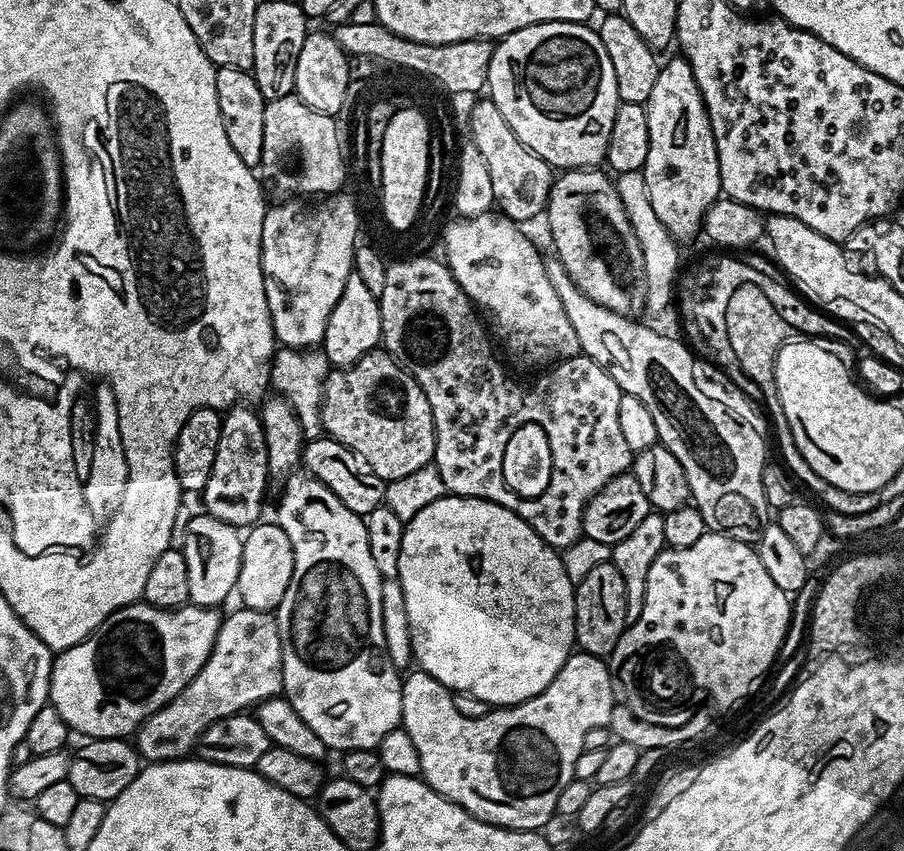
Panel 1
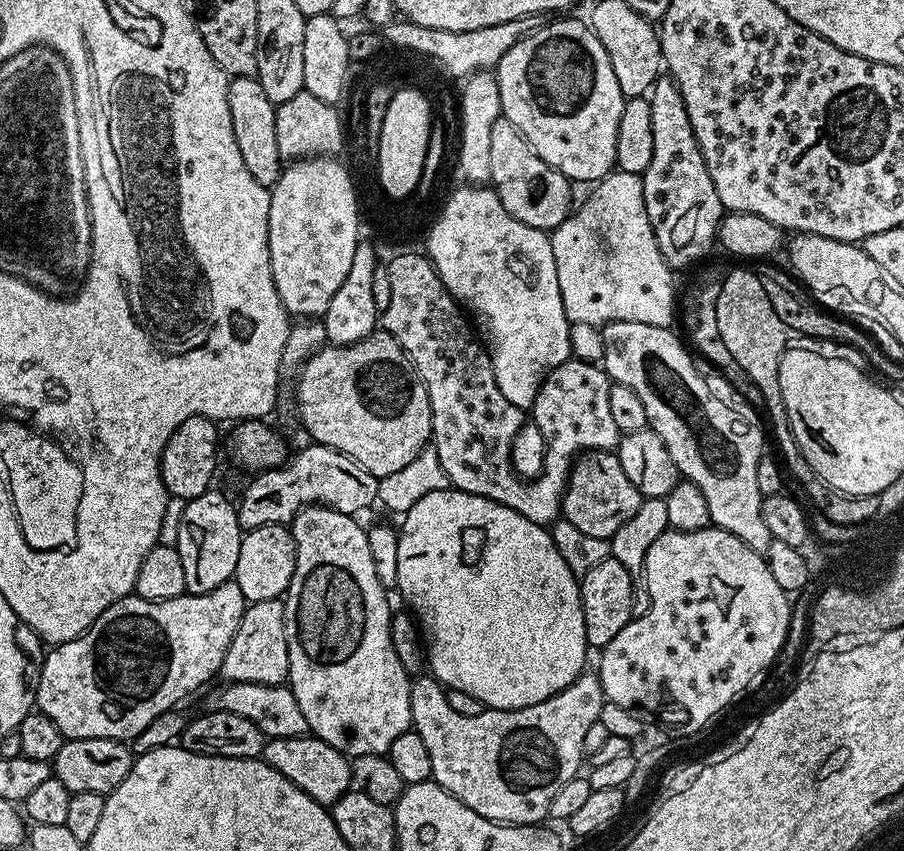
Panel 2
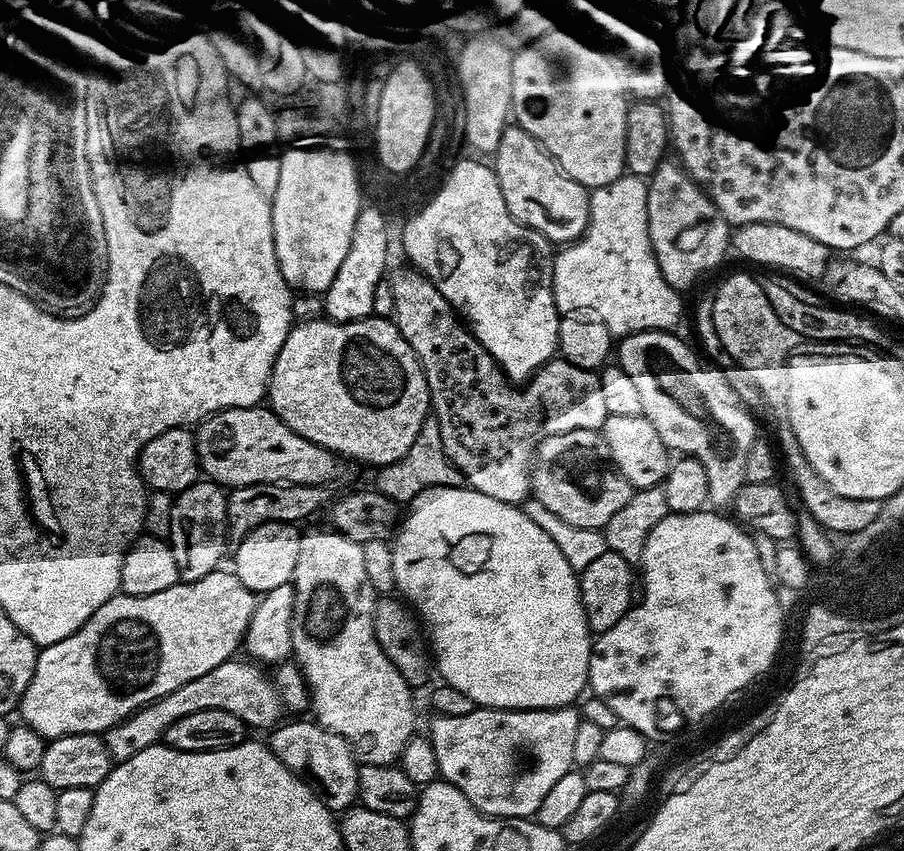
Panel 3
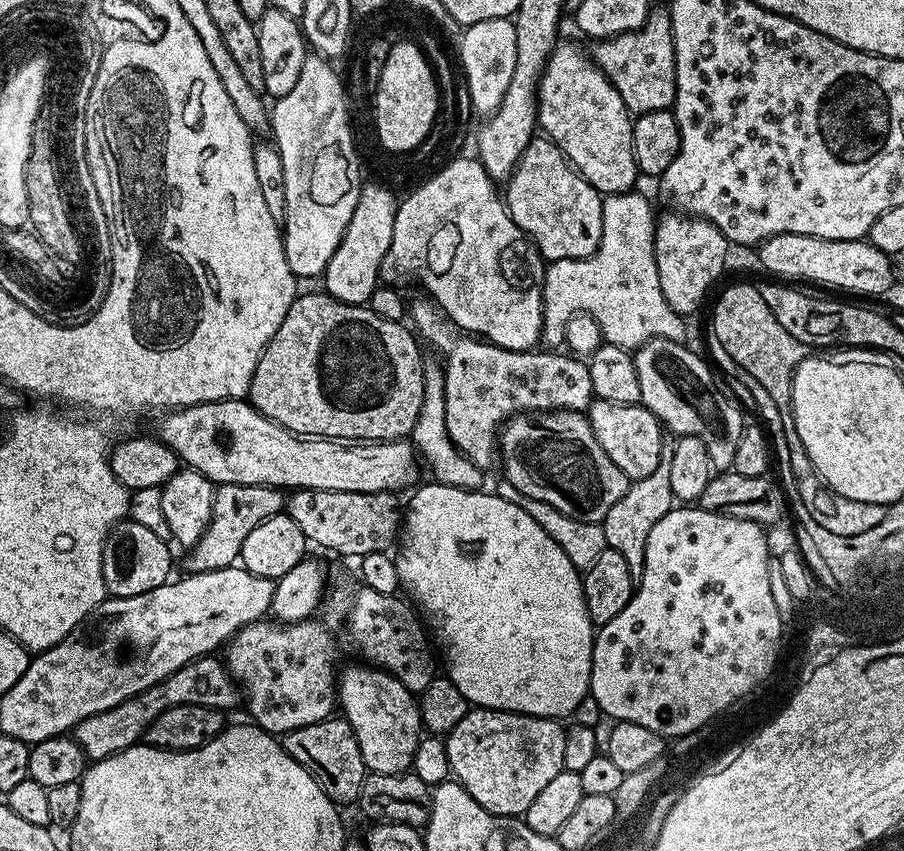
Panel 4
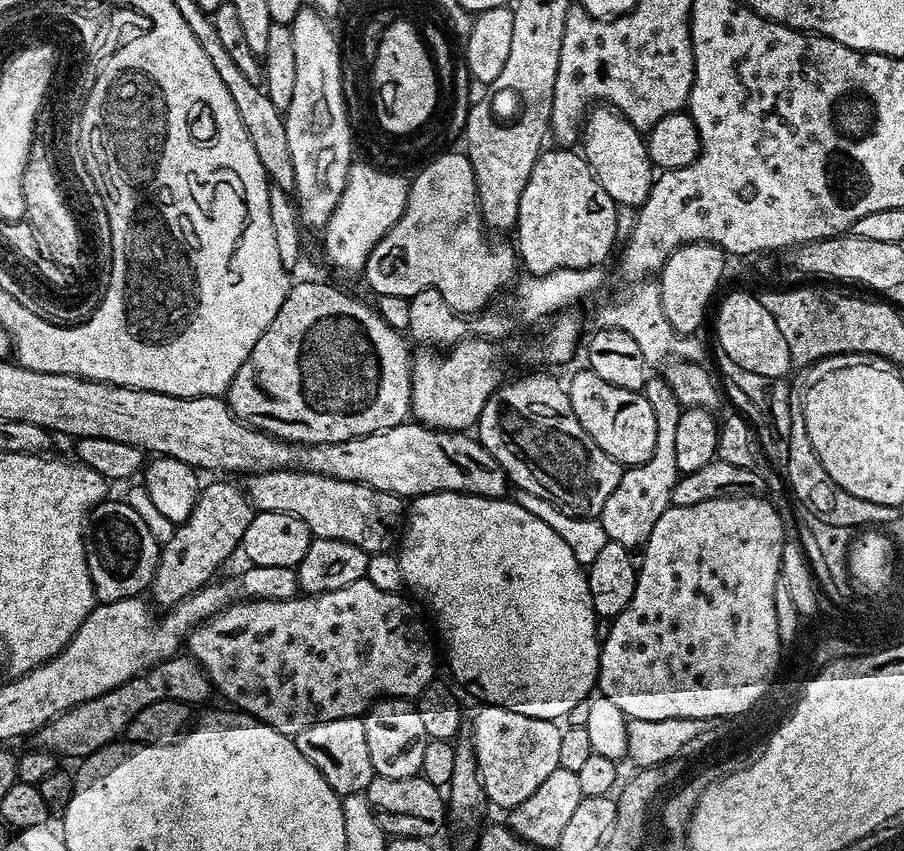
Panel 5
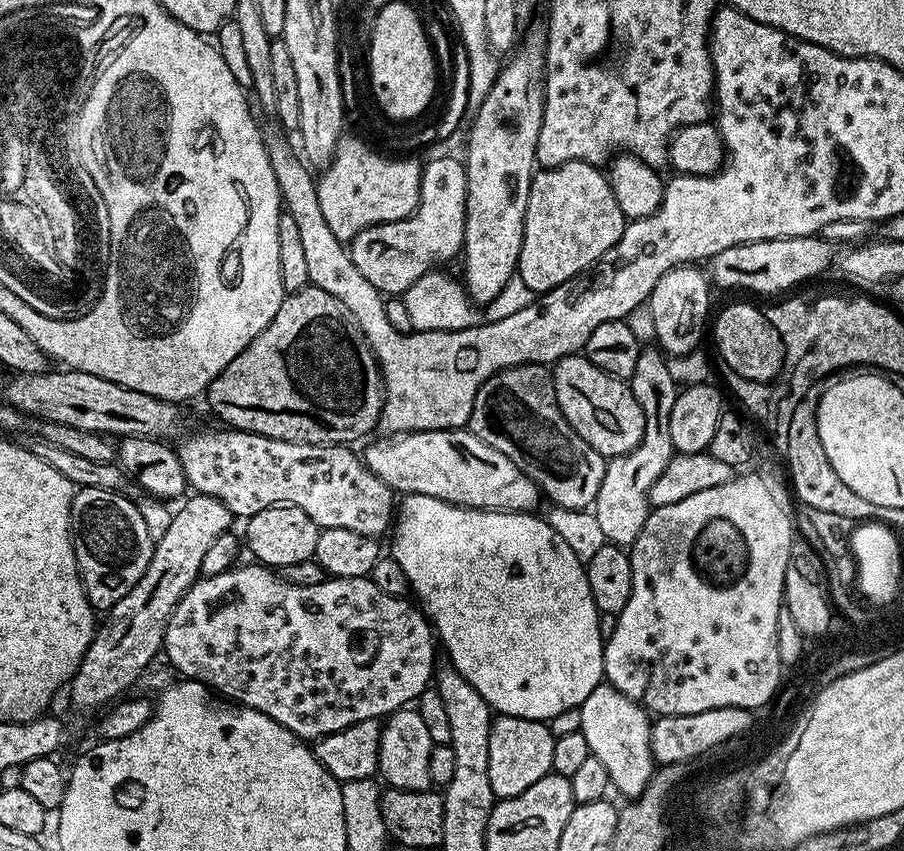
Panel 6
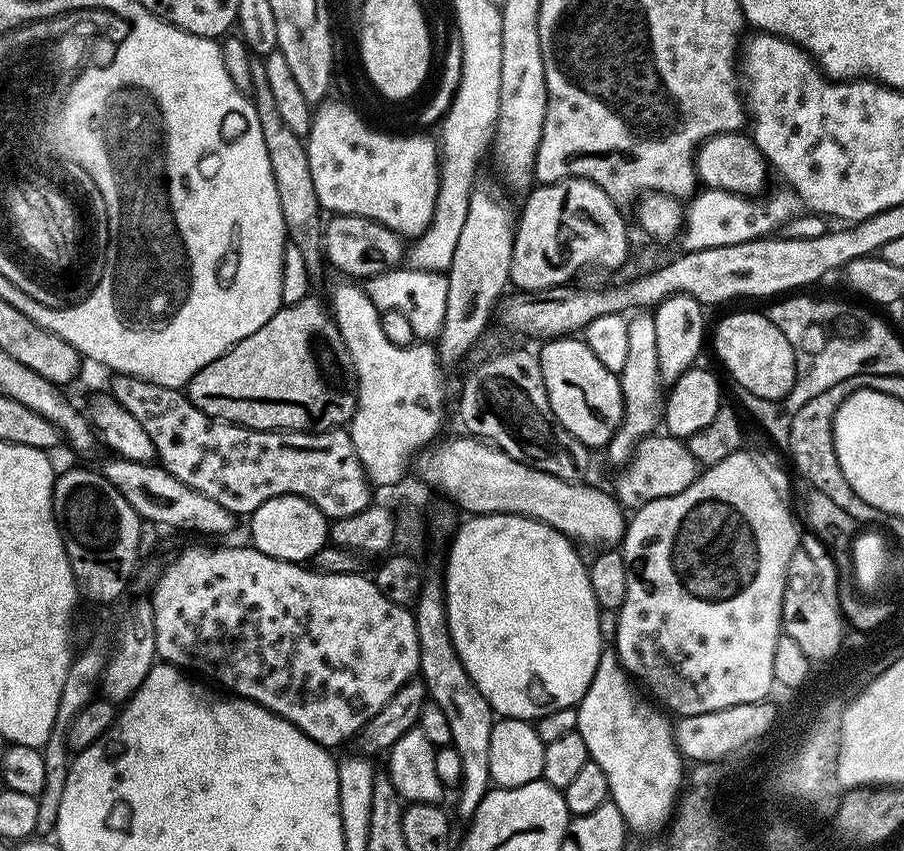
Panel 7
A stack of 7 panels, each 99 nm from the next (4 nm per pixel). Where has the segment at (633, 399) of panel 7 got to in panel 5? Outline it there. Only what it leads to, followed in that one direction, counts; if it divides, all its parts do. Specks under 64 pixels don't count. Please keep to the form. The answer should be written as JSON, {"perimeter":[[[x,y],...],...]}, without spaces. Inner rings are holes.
{"perimeter":[[[663,378],[648,379],[642,391],[646,402],[650,402],[650,410],[654,410],[654,454],[650,454],[646,462],[621,471],[618,486],[614,486],[614,492],[606,498],[606,506],[602,506],[598,517],[608,539],[629,550],[643,549],[650,538],[650,530],[654,530],[654,522],[658,522],[672,504],[672,491],[682,475],[678,470],[678,454],[674,450],[678,443],[678,418],[682,405]]]}

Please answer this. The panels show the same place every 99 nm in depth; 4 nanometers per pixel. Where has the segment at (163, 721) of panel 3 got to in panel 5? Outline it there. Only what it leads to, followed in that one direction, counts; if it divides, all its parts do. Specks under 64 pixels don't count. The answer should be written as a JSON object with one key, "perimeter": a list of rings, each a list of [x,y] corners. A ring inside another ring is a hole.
{"perimeter":[[[177,654],[139,672],[134,678],[122,682],[122,686],[106,694],[98,694],[98,698],[90,698],[90,702],[82,702],[69,708],[67,712],[58,714],[34,733],[34,744],[57,758],[69,756],[75,762],[80,762],[85,756],[93,756],[107,744],[117,743],[127,733],[132,719],[146,710],[146,706],[163,700],[180,700],[183,704],[197,706],[208,695],[213,695],[213,692],[210,678],[202,670],[200,663],[193,656]]]}

